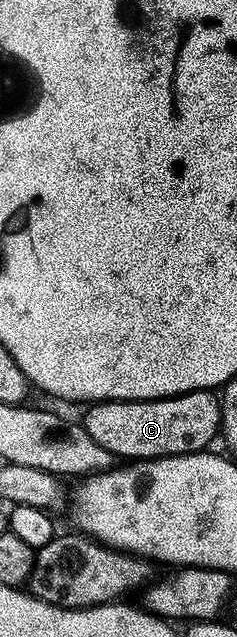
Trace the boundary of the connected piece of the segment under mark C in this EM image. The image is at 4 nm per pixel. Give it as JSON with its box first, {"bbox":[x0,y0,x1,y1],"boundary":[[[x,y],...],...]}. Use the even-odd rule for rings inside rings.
{"bbox":[82,389,220,459],"boundary":[[[199,389],[193,393],[184,393],[180,397],[163,397],[161,401],[98,401],[87,406],[88,414],[82,418],[82,424],[90,439],[102,446],[106,452],[120,459],[151,459],[153,457],[177,457],[183,453],[198,453],[209,448],[212,440],[220,433],[220,399],[215,392]]]}

